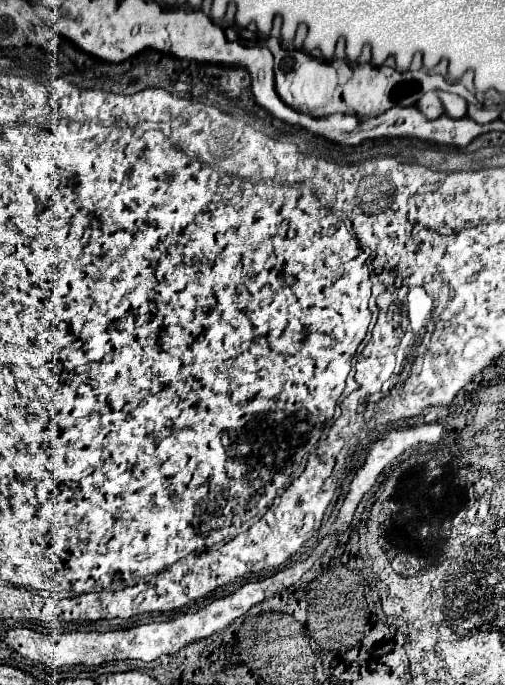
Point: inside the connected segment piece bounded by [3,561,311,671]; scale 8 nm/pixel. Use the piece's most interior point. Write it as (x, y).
(146, 642)

